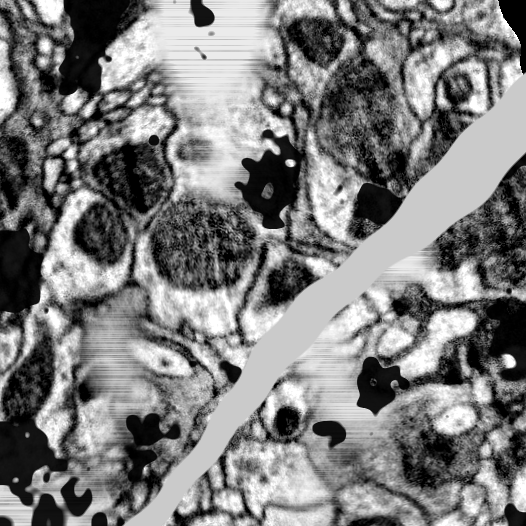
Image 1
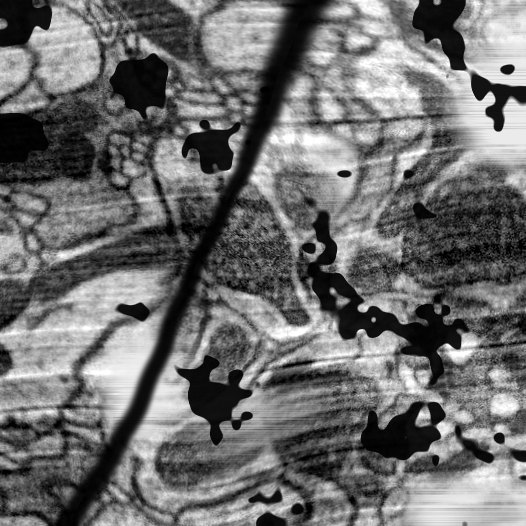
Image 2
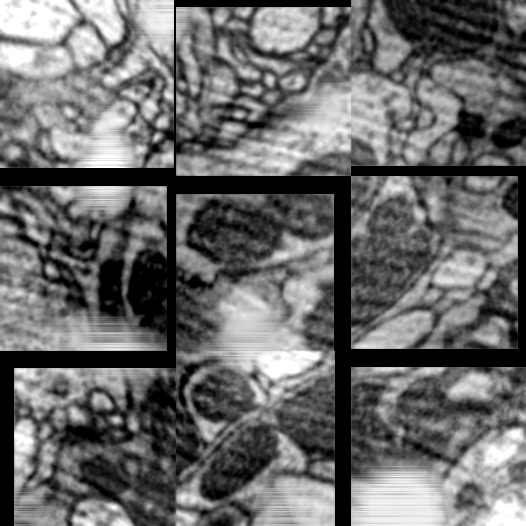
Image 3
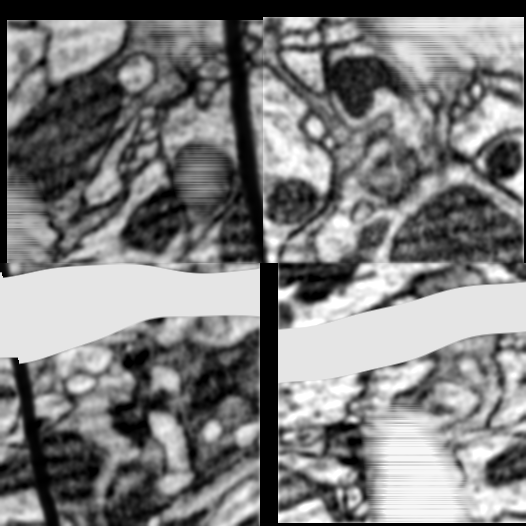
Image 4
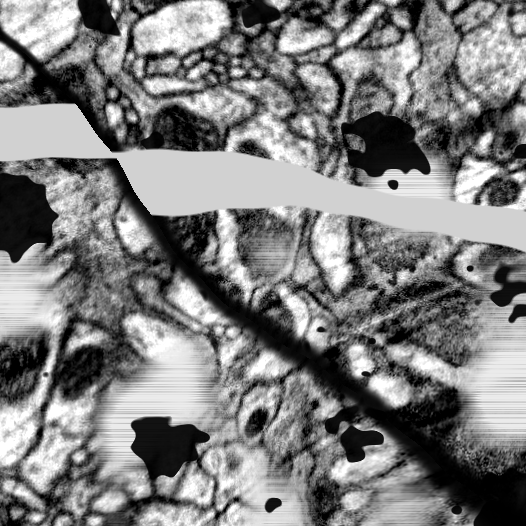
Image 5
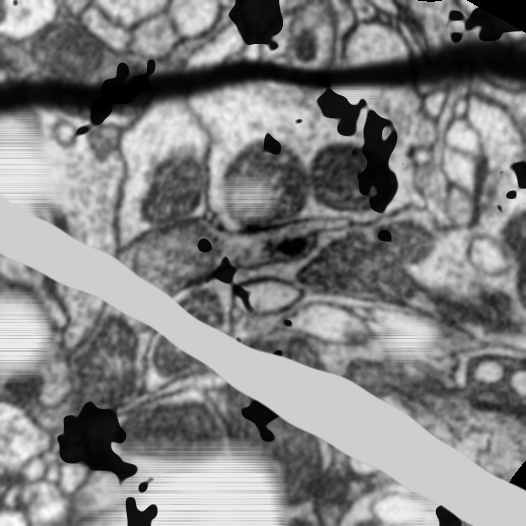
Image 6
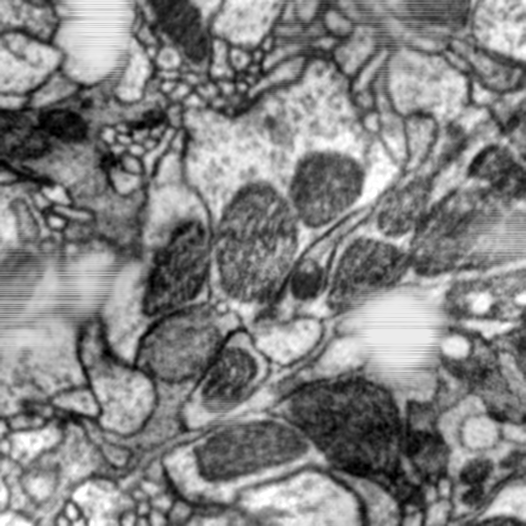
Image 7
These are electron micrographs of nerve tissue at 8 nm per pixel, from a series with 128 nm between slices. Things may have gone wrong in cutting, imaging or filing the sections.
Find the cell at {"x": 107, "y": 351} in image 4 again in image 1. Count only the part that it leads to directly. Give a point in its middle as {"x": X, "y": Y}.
{"x": 296, "y": 286}

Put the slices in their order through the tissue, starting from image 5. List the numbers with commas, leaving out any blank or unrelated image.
5, 1, 4, 2, 7, 6, 3

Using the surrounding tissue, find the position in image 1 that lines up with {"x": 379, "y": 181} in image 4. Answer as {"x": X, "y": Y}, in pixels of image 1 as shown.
{"x": 355, "y": 132}

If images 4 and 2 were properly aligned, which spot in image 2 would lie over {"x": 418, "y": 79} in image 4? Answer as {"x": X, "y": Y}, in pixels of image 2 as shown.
{"x": 453, "y": 90}

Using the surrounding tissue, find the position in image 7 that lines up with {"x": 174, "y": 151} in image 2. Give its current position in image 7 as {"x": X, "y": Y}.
{"x": 175, "y": 149}

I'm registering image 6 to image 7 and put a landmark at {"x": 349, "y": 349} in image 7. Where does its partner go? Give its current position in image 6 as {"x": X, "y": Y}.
{"x": 309, "y": 318}

